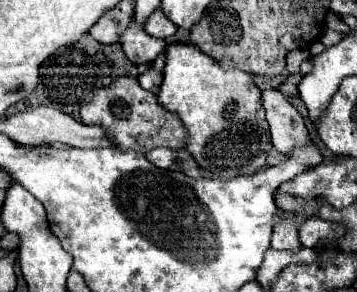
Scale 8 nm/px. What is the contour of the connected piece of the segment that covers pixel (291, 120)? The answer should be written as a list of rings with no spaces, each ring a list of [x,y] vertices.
[[[262,91],[262,105],[270,123],[272,145],[278,153],[290,157],[296,147],[304,147],[310,141],[310,133],[304,125],[302,115],[288,103],[288,99],[280,91]]]

